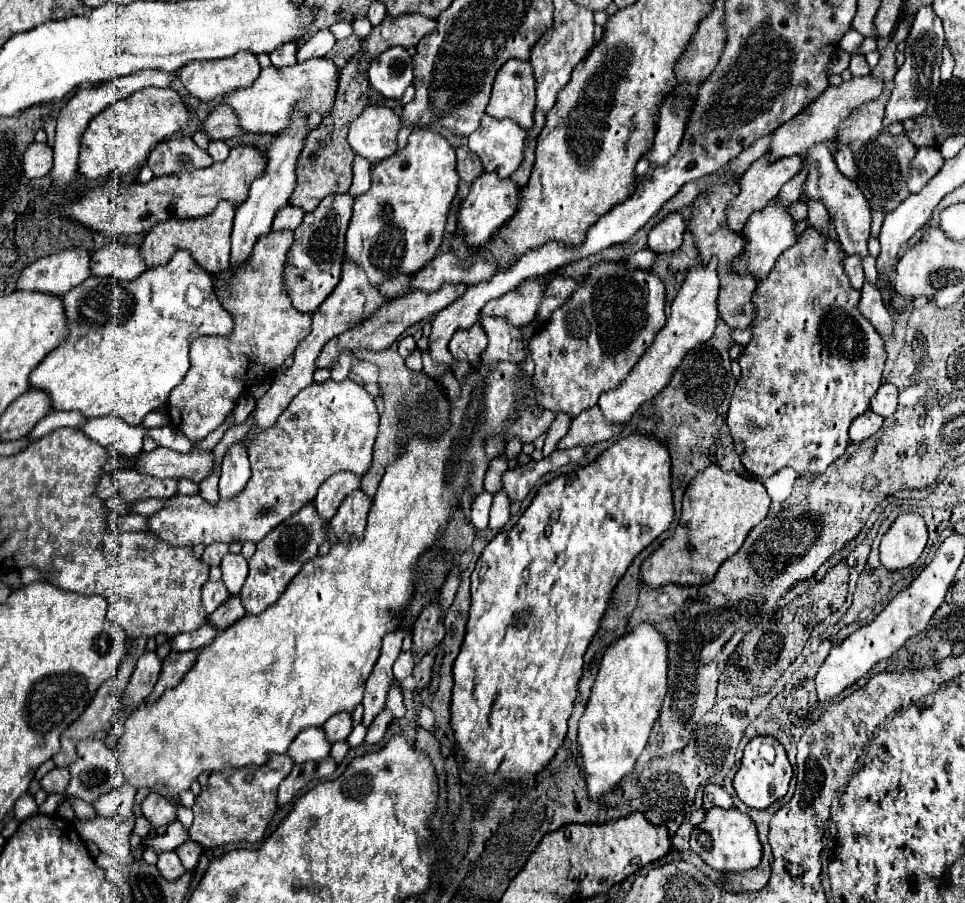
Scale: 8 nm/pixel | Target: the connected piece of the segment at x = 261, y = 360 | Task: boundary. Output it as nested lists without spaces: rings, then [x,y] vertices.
[[[293,230],[269,232],[255,242],[255,248],[245,264],[213,276],[217,298],[233,318],[233,332],[231,336],[197,338],[191,344],[191,368],[169,396],[169,418],[191,442],[199,442],[219,428],[231,412],[231,406],[255,382],[277,372],[285,358],[289,358],[297,344],[311,332],[311,314],[293,310],[285,292],[283,268],[291,244]]]

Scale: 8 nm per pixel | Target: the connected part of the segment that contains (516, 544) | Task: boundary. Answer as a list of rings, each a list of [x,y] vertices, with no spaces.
[[[633,432],[627,438],[621,438],[611,448],[607,448],[595,462],[577,468],[571,474],[559,476],[549,484],[543,484],[533,498],[531,506],[521,514],[519,522],[509,532],[499,532],[483,550],[483,554],[477,560],[477,566],[471,574],[471,608],[469,608],[469,622],[467,622],[467,634],[461,646],[461,652],[453,666],[453,700],[451,700],[451,728],[455,732],[455,754],[465,762],[467,770],[473,770],[489,784],[501,784],[511,782],[517,786],[529,786],[535,782],[535,774],[549,764],[549,760],[555,756],[557,748],[563,744],[563,738],[567,734],[567,720],[573,710],[573,700],[577,696],[577,682],[583,670],[583,654],[593,638],[593,634],[599,628],[599,620],[605,614],[609,596],[619,582],[619,578],[625,574],[633,558],[645,550],[657,536],[661,536],[673,522],[673,492],[671,492],[671,458],[667,446],[655,438],[653,434],[641,434]]]

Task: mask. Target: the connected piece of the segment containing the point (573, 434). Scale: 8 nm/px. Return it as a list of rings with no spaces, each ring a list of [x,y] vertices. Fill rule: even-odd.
[[[593,406],[573,418],[569,432],[559,440],[557,448],[565,450],[565,448],[575,448],[575,446],[593,446],[597,442],[609,440],[613,434],[619,434],[621,428],[623,428],[621,424],[609,424],[601,416],[599,408]]]

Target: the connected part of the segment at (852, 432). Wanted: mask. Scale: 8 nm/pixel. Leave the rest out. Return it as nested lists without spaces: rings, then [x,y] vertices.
[[[867,410],[865,414],[861,414],[859,418],[853,420],[853,424],[849,428],[849,438],[851,438],[851,442],[859,444],[859,442],[867,440],[869,436],[873,436],[881,426],[883,426],[883,416]]]

